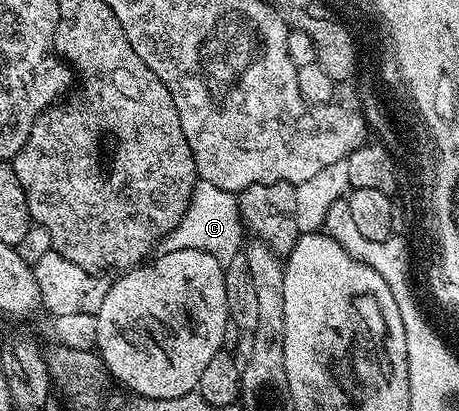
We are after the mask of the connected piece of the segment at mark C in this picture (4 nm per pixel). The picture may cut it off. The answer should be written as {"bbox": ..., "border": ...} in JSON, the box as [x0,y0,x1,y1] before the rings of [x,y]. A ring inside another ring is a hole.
{"bbox":[163,180,243,263],"border":[[[198,180],[183,219],[169,232],[163,245],[166,250],[207,251],[207,255],[215,255],[215,259],[228,263],[236,253],[242,252],[241,233],[243,234],[243,222],[236,196],[223,191],[223,187],[215,187],[215,183]]]}

